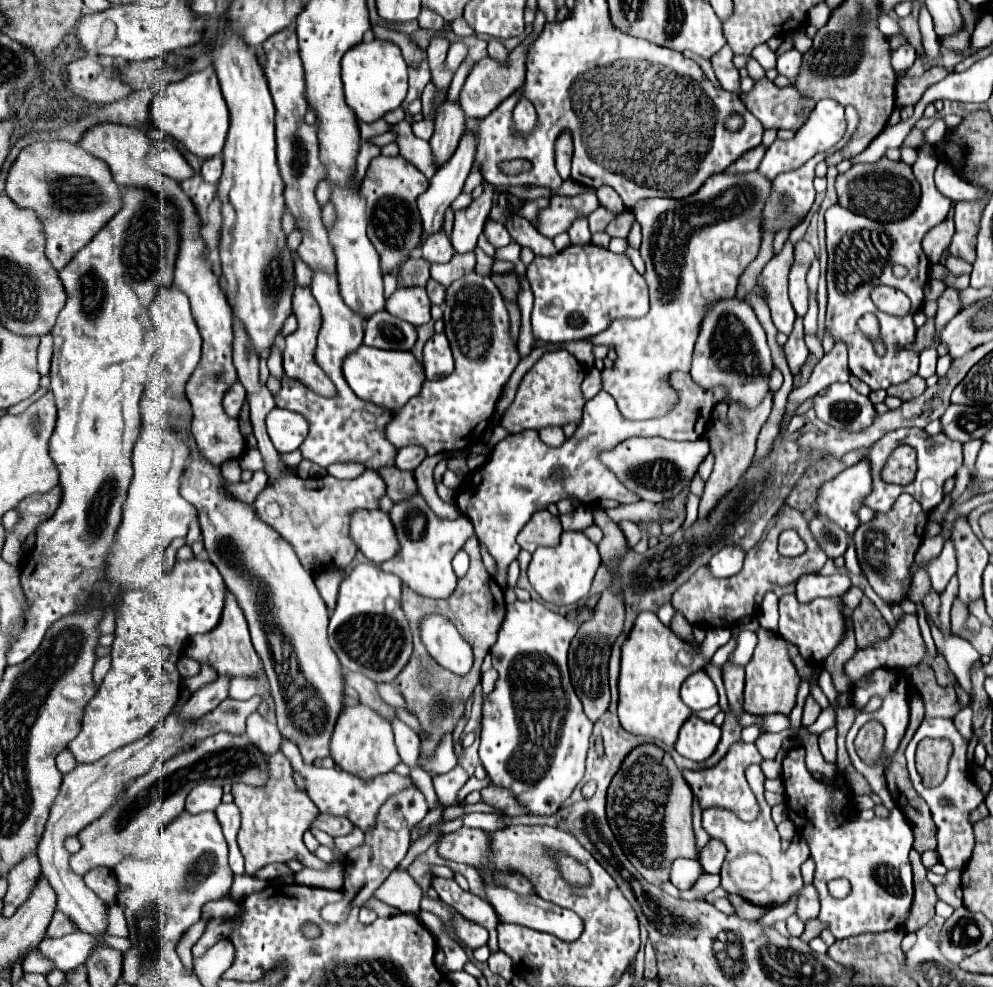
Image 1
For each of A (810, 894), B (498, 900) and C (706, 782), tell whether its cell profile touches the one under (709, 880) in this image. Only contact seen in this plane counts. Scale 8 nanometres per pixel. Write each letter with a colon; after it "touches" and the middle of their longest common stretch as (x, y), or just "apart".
A: apart
B: apart
C: apart

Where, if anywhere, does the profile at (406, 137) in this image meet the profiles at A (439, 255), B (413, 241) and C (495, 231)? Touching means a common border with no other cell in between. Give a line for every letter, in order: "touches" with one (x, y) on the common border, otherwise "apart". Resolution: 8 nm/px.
A: apart
B: touches (414, 165)
C: apart

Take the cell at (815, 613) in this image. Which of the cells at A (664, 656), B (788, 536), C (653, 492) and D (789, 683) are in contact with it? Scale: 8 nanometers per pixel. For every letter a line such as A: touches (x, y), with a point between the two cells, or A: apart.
A: apart
B: apart
C: apart
D: touches (781, 636)

